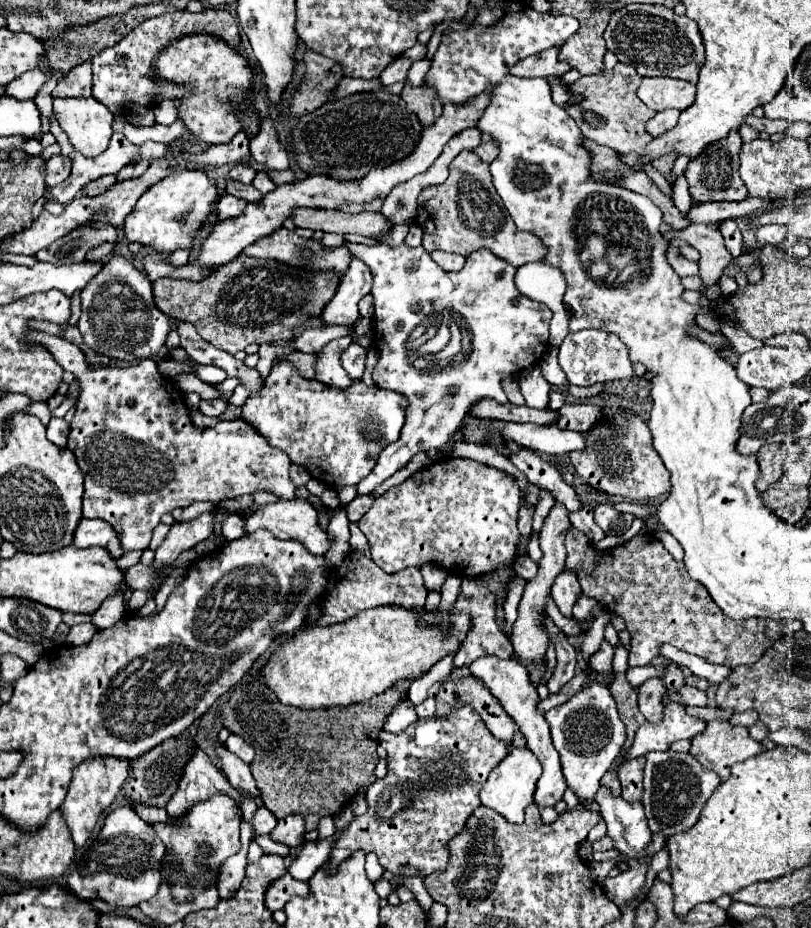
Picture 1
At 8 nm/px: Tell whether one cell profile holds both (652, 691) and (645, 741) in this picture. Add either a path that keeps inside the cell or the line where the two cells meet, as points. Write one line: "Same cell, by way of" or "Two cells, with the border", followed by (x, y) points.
Two cells, with the border (647, 721), (651, 723), (658, 723), (660, 722), (660, 720), (662, 720), (663, 706), (661, 701), (666, 697)

